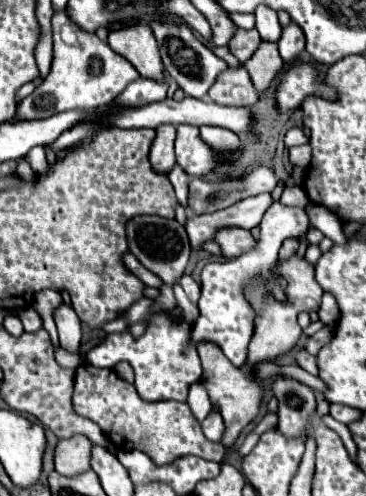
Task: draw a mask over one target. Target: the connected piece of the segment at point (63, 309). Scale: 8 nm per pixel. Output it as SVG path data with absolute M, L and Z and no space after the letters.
M60 303L54 309L54 323L58 327L60 345L68 351L78 351L80 349L80 337L82 337L82 323L80 323L76 311L70 305Z

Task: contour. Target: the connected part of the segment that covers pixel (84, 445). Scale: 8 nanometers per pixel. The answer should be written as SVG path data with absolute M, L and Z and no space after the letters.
M84 435L60 439L54 449L54 469L60 475L78 475L90 469L92 443Z

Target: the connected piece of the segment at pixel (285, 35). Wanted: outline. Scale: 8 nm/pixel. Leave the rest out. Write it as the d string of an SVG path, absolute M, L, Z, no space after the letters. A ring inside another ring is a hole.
M288 23L286 27L282 27L282 35L278 39L278 49L280 49L280 57L284 61L292 61L296 55L300 55L306 47L304 43L304 33L300 31L300 27L296 23Z

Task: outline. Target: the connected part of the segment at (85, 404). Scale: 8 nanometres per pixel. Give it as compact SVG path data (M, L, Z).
M82 363L76 369L74 385L74 411L96 425L114 441L118 449L138 449L152 457L154 463L166 465L182 455L196 455L206 461L222 463L226 449L222 443L212 443L204 437L200 423L192 415L190 407L180 401L148 403L140 399L132 383L124 383L112 369L100 369Z

